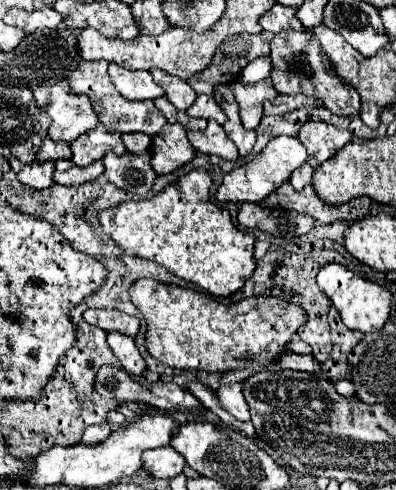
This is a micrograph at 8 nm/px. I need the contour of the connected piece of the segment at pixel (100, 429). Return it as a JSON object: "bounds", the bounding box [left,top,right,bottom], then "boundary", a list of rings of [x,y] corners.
{"bounds":[82,422,110,444],"boundary":[[[102,422],[102,424],[92,424],[92,426],[88,426],[86,430],[84,430],[84,434],[82,434],[82,444],[98,444],[98,442],[102,442],[106,436],[110,436],[110,424],[108,422]]]}

